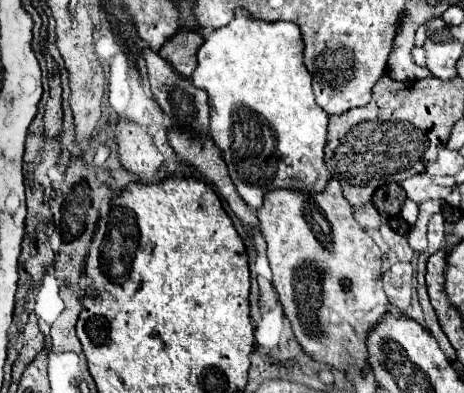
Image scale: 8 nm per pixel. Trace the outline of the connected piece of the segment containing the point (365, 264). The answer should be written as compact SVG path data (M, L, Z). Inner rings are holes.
M332 180L328 182L326 190L320 192L320 194L300 194L300 192L292 192L292 190L274 190L274 192L268 192L264 196L264 204L262 208L256 212L258 214L258 220L260 220L260 230L262 230L262 236L266 240L266 246L268 246L268 262L270 262L270 268L272 268L272 286L276 288L278 292L278 300L282 304L282 310L284 310L284 316L290 320L292 324L292 332L294 332L294 338L296 342L302 346L304 354L310 356L312 360L316 362L322 362L326 366L330 366L332 370L340 370L340 372L348 372L350 368L360 368L364 374L372 374L372 366L368 362L368 348L366 348L366 338L370 334L372 328L376 328L382 320L384 314L388 314L388 308L390 308L390 302L382 290L382 258L380 258L380 248L376 246L376 242L360 228L360 224L354 220L352 216L352 206L348 204L348 200L342 196L342 188L340 188L340 182L338 180Z

